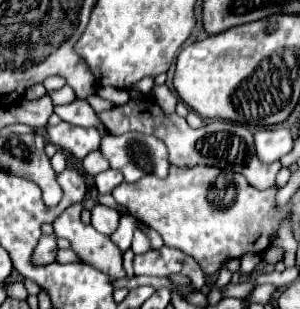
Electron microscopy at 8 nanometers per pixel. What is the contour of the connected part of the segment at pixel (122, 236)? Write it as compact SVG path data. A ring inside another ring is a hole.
M122 215L119 221L118 229L116 233L112 235L112 241L126 249L130 245L130 241L133 239L134 231L136 230L136 219L131 215Z

